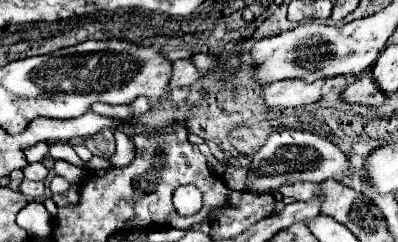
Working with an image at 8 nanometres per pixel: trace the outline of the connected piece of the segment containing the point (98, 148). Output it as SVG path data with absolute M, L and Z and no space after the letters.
M110 131L96 133L88 139L84 139L84 145L92 151L92 155L110 157L114 153L114 133L110 133Z

